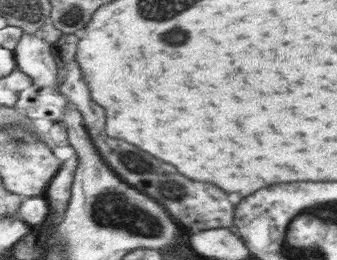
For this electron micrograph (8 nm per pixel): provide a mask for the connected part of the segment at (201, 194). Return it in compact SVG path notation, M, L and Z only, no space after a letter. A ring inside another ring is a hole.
M72 33L60 35L61 42L54 42L53 49L59 57L59 62L63 62L63 70L67 70L67 78L62 84L61 89L70 96L70 101L77 105L83 112L83 117L95 146L100 149L102 155L109 162L110 166L135 188L145 191L152 197L155 197L161 204L167 207L167 210L176 218L176 220L189 232L195 229L211 230L214 228L230 228L236 224L236 214L238 205L231 202L229 194L223 188L215 188L213 194L211 182L195 182L189 180L187 176L179 174L173 164L167 164L141 148L127 144L123 140L111 138L107 134L107 110L97 102L93 101L92 90L84 79L84 71L78 61L78 40ZM125 146L125 148L123 148ZM127 156L127 158L125 158Z

